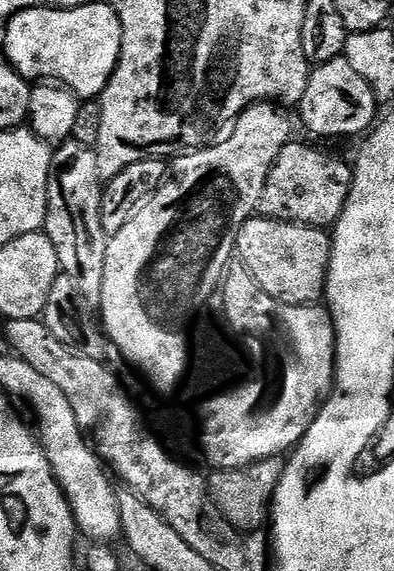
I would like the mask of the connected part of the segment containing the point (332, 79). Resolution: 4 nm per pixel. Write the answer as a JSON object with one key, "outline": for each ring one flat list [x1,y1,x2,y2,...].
{"outline":[[342,57,320,63,312,70,309,85,303,94,301,110,304,125,313,134,324,135,327,139,339,139,342,135,362,136,377,123,377,104,373,89,369,89,369,84,353,70,353,65,349,65,349,61]]}

